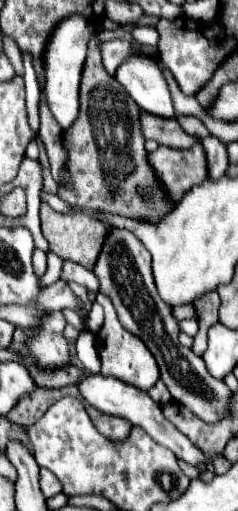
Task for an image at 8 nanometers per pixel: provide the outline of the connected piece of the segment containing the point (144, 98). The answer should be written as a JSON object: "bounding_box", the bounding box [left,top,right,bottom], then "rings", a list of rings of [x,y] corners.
{"bounding_box":[114,56,174,118],"rings":[[[130,56],[114,76],[134,102],[144,110],[160,118],[174,118],[172,96],[162,76],[160,66],[152,58]]]}

